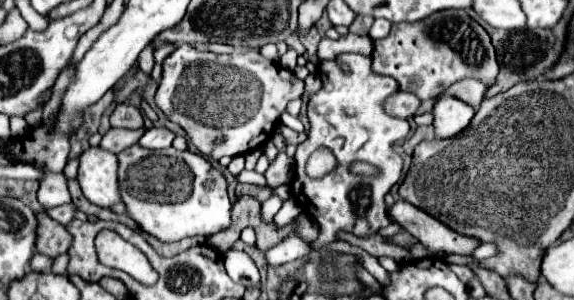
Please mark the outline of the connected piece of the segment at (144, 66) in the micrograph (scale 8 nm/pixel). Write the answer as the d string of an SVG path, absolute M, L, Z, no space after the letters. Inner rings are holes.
M149 43L149 47L147 49L143 49L143 53L139 55L139 69L145 73L145 75L149 75L151 73L151 69L153 69L153 65L155 65L155 59L153 59L153 49L155 49L155 45L153 43Z

